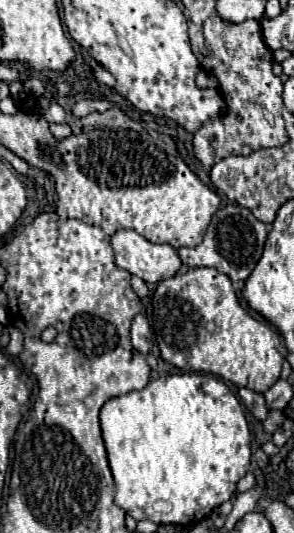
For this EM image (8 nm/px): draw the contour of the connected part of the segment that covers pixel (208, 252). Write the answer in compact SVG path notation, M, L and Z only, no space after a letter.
M229 203L217 209L217 213L213 215L209 229L203 237L203 243L193 249L181 247L179 257L187 267L213 267L219 269L221 273L227 273L227 277L231 277L233 283L239 283L251 275L257 261L261 259L265 239L267 239L267 225L255 219L255 215L249 209L237 203Z

